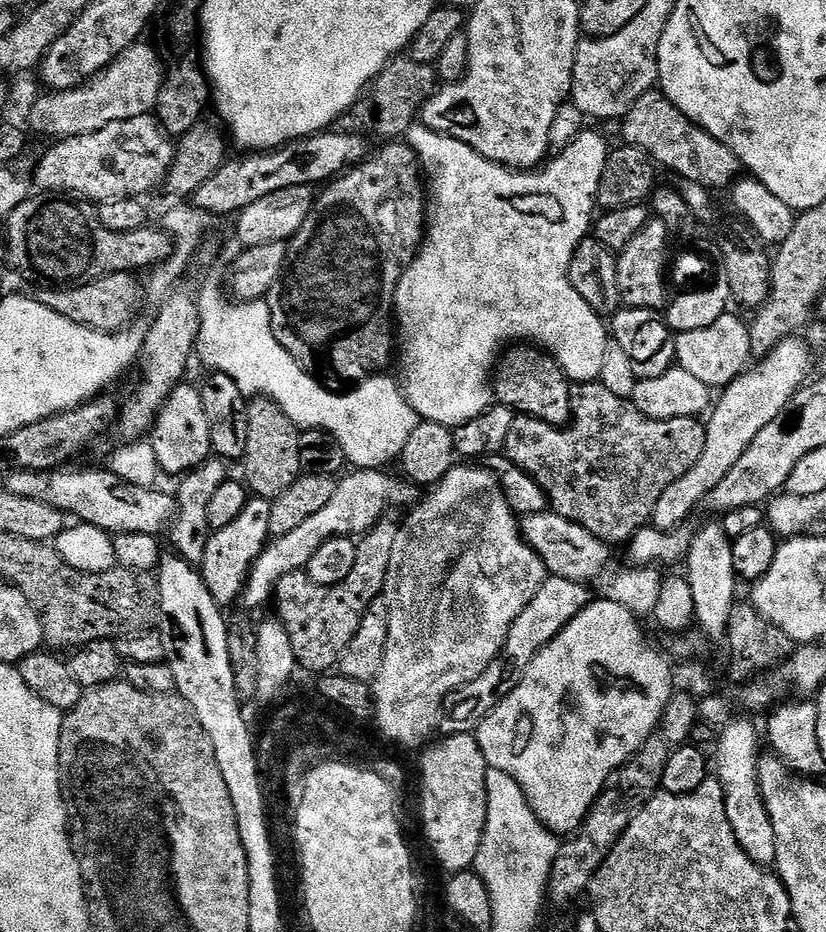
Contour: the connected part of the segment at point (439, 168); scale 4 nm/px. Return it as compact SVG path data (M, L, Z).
M419 122L408 129L406 142L416 152L423 175L426 177L426 231L420 251L398 282L394 320L398 325L398 364L400 360L398 380L404 389L404 396L413 410L419 414L421 421L438 422L442 426L454 429L460 424L470 422L470 418L478 418L478 414L492 407L494 369L505 349L517 342L531 342L539 346L560 363L560 369L568 375L569 381L599 381L602 362L606 358L606 350L610 343L610 332L605 321L586 302L586 298L582 298L582 294L574 290L570 282L570 262L574 258L574 250L578 250L578 246L583 240L589 239L593 231L594 217L598 212L600 183L606 170L610 144L607 144L598 133L585 130L578 138L574 138L570 146L559 149L543 166L535 170L513 170L487 160L485 156L478 154L478 150L466 146L466 142L458 142L458 138L450 138L446 134L430 130Z

